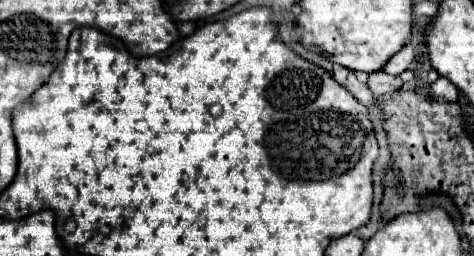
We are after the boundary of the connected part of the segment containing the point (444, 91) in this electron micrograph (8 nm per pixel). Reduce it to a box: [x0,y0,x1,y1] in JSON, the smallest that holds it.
[431,77,458,103]

